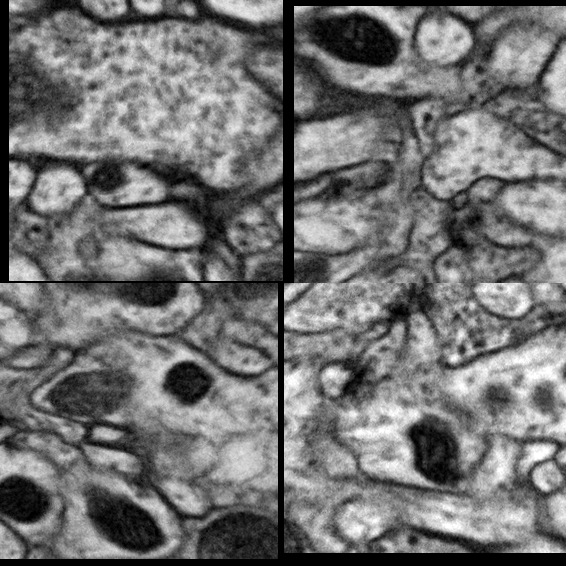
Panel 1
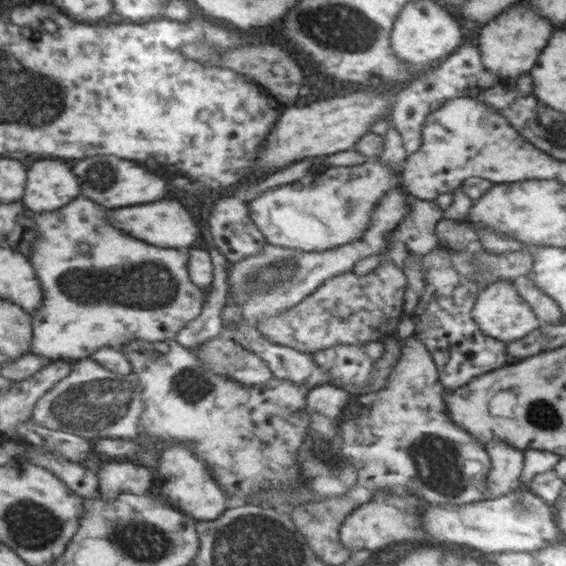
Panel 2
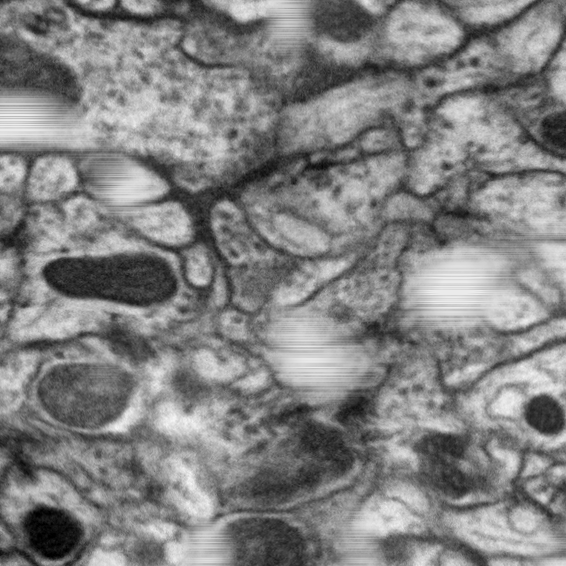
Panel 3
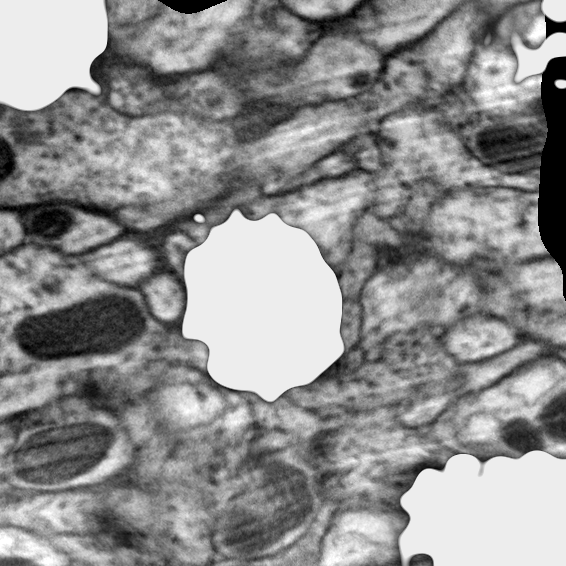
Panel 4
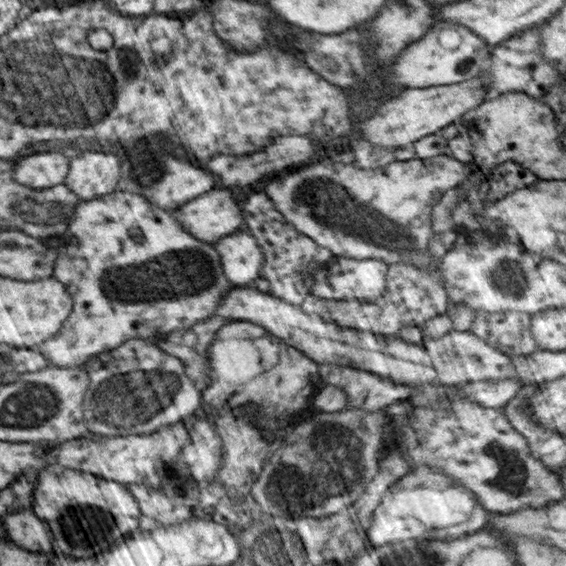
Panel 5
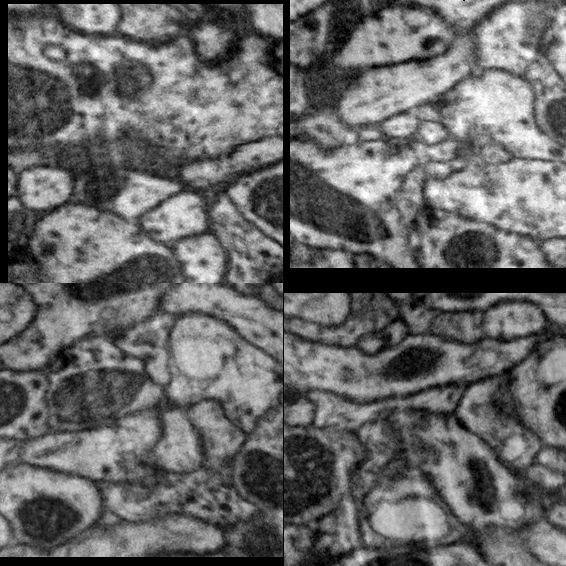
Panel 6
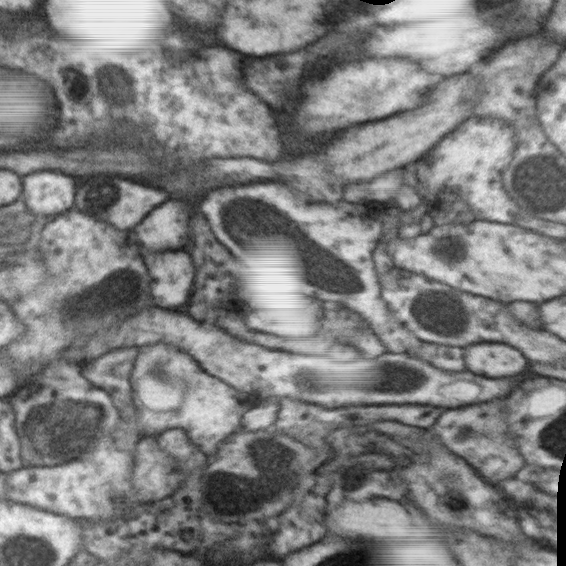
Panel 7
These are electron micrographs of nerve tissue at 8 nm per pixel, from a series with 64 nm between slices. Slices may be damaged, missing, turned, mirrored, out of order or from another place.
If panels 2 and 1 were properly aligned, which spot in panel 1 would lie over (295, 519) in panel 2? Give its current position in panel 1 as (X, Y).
(292, 509)

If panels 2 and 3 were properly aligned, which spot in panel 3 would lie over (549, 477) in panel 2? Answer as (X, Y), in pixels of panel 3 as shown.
(544, 482)

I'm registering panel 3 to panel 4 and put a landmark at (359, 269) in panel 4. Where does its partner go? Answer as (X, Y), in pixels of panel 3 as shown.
(393, 241)

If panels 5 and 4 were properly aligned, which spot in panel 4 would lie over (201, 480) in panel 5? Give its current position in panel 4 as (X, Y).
(147, 534)

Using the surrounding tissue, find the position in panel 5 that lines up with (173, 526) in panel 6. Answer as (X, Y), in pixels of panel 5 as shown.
(203, 538)

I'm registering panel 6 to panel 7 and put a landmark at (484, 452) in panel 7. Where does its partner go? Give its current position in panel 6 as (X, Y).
(505, 431)

